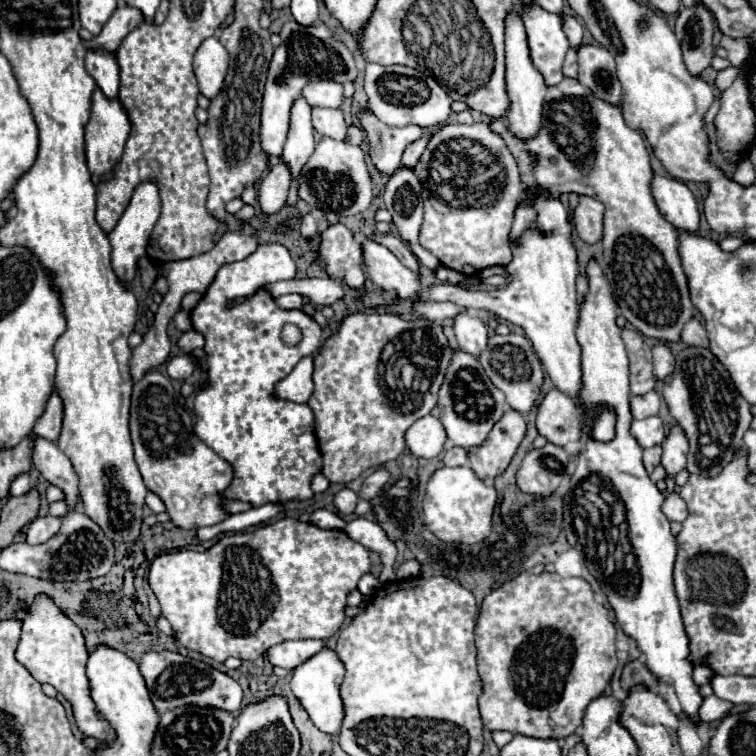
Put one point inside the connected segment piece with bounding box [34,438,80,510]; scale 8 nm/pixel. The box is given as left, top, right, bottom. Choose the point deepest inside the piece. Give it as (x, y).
(53, 465)

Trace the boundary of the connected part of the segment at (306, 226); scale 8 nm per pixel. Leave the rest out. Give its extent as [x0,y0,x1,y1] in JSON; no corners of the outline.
[300,212,316,238]

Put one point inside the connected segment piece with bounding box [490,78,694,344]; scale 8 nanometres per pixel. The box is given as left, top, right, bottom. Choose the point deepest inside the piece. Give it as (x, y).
(584, 146)

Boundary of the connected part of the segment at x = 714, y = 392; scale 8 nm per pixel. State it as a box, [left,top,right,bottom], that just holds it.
[664,348,752,478]

